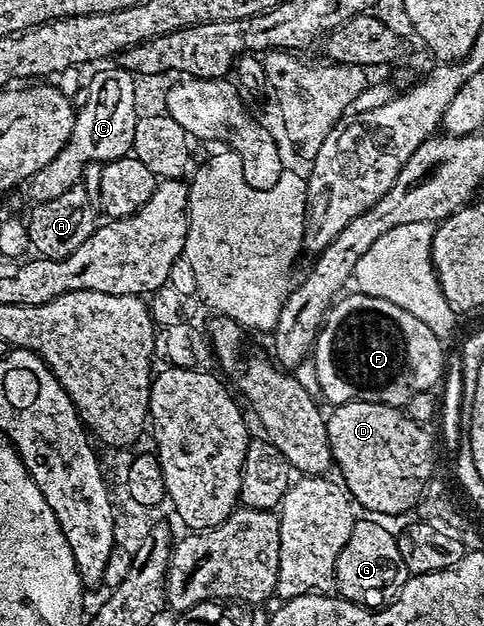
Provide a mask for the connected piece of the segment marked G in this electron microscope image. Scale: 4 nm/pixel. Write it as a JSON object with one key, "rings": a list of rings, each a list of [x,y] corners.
{"rings":[[[373,517],[358,518],[351,529],[351,537],[339,553],[335,591],[338,596],[360,607],[380,609],[388,607],[405,584],[407,572],[401,562],[397,535]]]}

